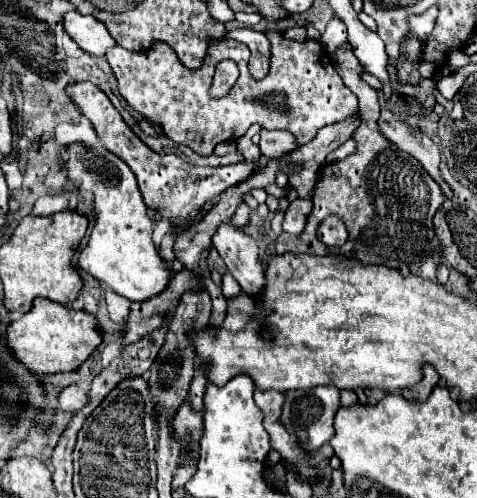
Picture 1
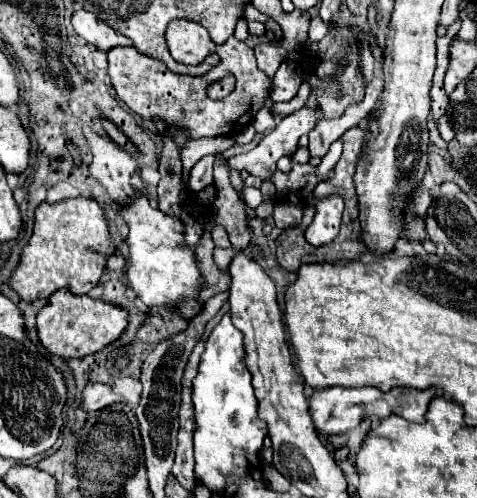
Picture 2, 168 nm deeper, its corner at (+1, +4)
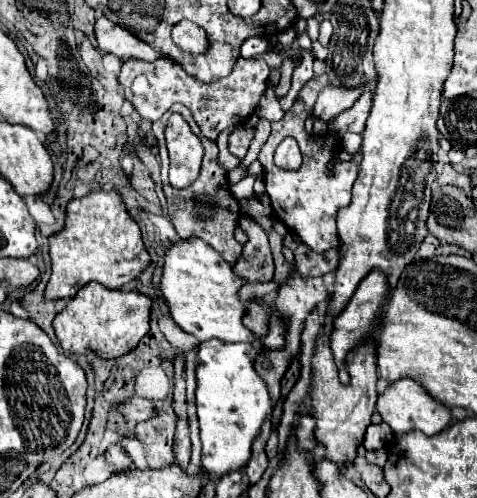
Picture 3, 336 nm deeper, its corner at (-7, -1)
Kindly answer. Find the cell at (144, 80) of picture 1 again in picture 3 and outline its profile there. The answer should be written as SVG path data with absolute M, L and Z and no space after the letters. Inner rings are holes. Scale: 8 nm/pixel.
M238 58L230 76L206 84L206 82L200 82L198 78L186 74L184 68L172 60L170 62L156 60L152 64L144 62L144 60L126 60L122 64L120 84L124 86L126 100L134 104L134 108L138 110L138 114L144 120L156 122L162 118L162 114L172 104L180 102L192 112L200 132L206 138L216 140L224 128L242 126L242 122L246 122L248 116L256 110L258 100L268 86L268 66L260 58L250 58L250 60Z

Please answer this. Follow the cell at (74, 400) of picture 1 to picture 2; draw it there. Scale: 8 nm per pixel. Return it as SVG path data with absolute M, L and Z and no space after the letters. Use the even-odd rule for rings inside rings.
M88 383L82 391L82 401L80 401L80 409L90 413L90 411L98 411L104 409L116 401L122 401L118 395L112 393L110 385L104 383Z

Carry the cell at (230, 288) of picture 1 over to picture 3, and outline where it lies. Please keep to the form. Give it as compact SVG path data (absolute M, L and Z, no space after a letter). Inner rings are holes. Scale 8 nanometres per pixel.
M200 342L196 354L196 410L202 440L202 468L214 476L224 476L248 464L252 442L264 418L272 412L272 402L262 378L254 370L256 348L248 342Z

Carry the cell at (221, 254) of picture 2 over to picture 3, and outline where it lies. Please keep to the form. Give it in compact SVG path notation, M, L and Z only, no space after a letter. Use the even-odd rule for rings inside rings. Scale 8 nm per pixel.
M174 104L174 106L172 106L158 122L154 122L154 126L152 126L152 132L154 132L156 142L158 142L158 152L160 152L162 184L164 184L164 192L166 192L166 198L168 198L168 216L170 216L176 232L178 232L178 236L180 236L182 240L188 240L188 238L194 238L194 236L196 236L196 238L204 240L206 244L210 244L228 264L234 266L236 260L240 258L240 252L242 252L242 246L240 246L240 244L234 240L234 236L232 236L234 228L238 226L240 206L238 206L238 200L232 196L232 192L230 192L230 188L228 188L226 170L218 164L218 146L216 146L214 140L208 140L208 138L204 138L204 136L200 134L198 138L202 140L202 146L204 146L204 160L212 160L212 168L210 168L210 166L208 166L208 168L202 168L200 174L198 174L198 178L196 178L190 186L186 186L186 188L182 188L182 190L172 188L170 182L168 182L168 166L166 166L166 164L168 164L168 154L166 154L166 144L164 144L164 128L166 128L168 116L170 116L172 112L180 112L180 114L184 116L184 120L190 124L190 128L192 128L194 134L200 132L198 126L196 126L196 122L194 122L194 118L192 118L192 114L190 114L190 110L188 110L186 106L182 106L182 104Z

